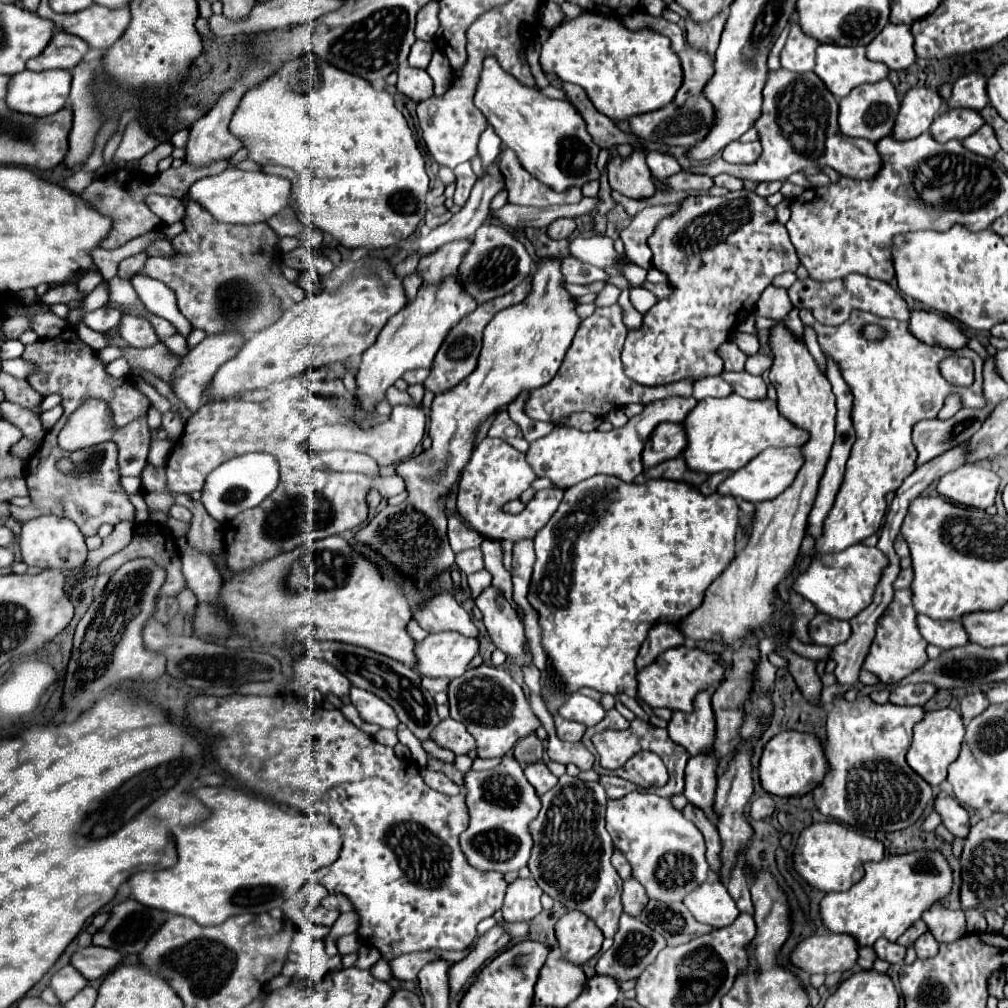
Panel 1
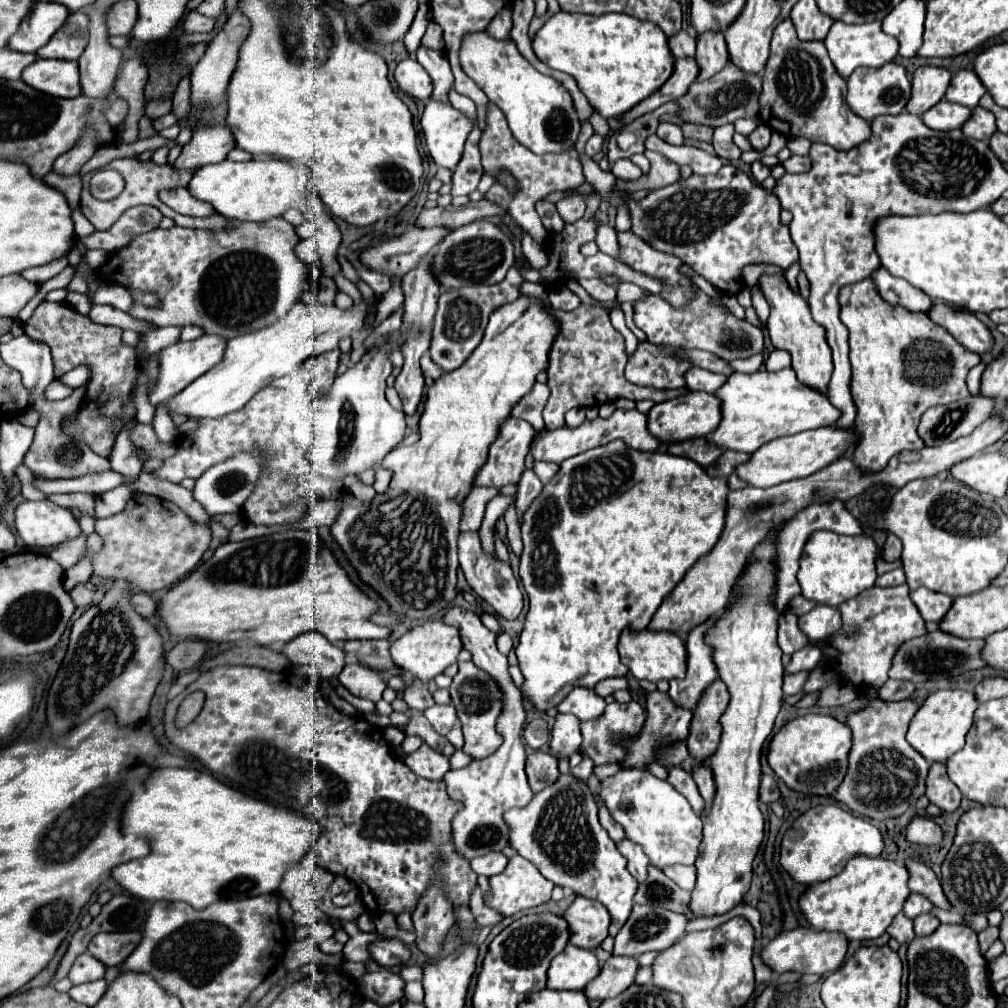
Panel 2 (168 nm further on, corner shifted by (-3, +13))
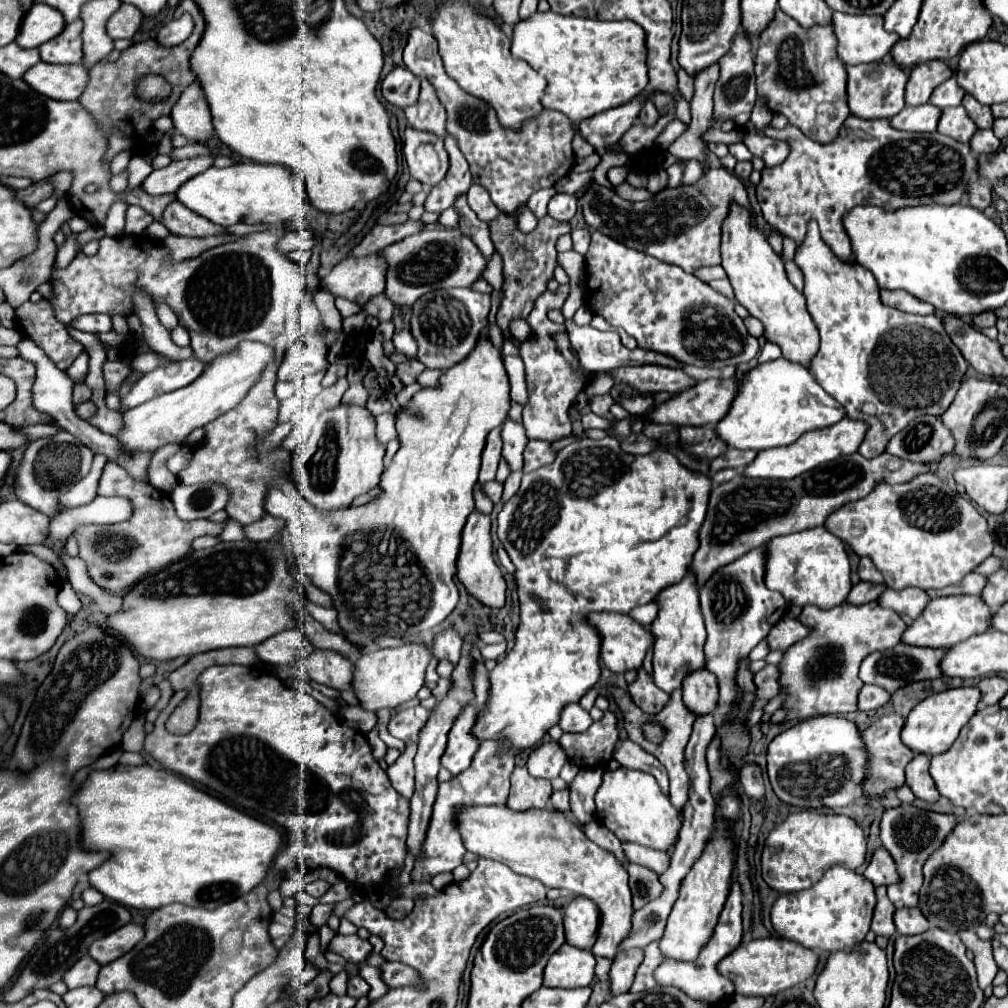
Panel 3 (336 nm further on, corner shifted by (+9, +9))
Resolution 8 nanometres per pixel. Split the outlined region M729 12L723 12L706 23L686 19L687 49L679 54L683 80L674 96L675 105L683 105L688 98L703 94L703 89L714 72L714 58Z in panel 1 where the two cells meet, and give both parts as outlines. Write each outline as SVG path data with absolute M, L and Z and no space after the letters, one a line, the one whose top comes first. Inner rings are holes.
M723 12L709 19L706 23L695 23L690 18L686 19L685 32L687 46L698 51L707 52L707 55L715 58L717 47L721 39L721 33L726 24L729 12Z
M687 46L687 49L679 54L679 59L683 80L673 102L681 106L688 98L703 94L704 86L714 72L714 58L707 55L707 52Z

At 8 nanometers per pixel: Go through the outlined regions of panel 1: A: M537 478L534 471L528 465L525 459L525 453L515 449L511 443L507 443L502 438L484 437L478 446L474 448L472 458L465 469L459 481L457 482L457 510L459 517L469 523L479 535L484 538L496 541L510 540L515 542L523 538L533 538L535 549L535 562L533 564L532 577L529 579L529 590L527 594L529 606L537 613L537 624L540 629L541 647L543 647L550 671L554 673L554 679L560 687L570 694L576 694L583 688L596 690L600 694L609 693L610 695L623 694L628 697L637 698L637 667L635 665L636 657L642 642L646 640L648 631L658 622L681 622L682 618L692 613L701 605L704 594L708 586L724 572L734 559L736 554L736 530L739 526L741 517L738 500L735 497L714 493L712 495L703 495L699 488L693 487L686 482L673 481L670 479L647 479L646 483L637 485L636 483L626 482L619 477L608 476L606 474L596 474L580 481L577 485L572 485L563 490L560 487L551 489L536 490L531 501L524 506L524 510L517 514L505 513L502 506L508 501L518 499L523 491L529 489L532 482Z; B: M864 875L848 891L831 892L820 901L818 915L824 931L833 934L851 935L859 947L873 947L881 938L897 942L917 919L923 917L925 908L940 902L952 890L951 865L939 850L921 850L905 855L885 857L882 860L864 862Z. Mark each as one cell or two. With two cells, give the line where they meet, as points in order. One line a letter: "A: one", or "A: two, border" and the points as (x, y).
A: two, border (563, 490), (555, 510), (535, 533), (534, 537)
B: one

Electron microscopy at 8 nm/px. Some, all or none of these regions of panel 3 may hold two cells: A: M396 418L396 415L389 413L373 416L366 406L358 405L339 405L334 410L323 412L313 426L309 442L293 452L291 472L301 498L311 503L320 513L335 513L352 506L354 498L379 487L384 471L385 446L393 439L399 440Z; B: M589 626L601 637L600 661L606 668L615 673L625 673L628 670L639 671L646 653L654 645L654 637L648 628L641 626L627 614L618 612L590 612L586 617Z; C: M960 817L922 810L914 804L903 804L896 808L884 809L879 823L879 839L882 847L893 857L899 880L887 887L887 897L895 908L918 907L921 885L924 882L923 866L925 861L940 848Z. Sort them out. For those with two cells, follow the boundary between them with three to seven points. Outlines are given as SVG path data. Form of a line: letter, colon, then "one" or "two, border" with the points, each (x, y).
A: two, border (374, 416), (375, 437), (384, 447)
B: one
C: one

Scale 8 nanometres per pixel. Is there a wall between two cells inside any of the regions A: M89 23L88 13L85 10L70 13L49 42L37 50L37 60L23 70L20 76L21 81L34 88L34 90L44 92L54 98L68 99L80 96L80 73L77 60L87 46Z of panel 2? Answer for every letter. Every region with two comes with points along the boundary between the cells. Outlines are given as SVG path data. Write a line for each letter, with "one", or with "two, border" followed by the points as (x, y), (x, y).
A: two, border (38, 57), (57, 59), (76, 61)

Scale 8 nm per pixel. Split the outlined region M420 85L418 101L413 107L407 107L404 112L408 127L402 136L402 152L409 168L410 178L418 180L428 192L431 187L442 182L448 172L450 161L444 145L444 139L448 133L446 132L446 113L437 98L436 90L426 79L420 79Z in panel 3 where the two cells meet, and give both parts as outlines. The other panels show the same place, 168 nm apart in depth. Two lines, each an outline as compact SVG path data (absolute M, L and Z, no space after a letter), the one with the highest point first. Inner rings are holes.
M420 79L420 96L413 107L407 107L405 116L408 127L434 134L444 141L446 132L446 113L443 109L436 90L426 79Z
M407 127L402 142L403 157L411 179L418 180L427 192L443 181L450 166L444 141L434 134Z

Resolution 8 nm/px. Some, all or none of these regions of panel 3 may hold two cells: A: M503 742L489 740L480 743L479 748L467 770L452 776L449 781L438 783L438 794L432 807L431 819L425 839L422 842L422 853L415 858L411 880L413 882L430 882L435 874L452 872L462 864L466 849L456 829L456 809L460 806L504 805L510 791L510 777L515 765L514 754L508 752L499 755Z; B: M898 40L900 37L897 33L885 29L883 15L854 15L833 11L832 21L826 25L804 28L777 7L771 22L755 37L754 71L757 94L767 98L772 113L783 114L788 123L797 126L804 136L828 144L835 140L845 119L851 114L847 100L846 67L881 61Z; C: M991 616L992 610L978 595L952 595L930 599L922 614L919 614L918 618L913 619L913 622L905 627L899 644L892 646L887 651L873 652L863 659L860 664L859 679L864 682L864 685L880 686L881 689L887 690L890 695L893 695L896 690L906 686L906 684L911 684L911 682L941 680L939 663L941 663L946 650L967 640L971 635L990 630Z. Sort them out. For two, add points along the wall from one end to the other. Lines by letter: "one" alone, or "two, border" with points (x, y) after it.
A: one
B: two, border (832, 21), (831, 24), (836, 41), (835, 54), (846, 66)
C: two, border (900, 643), (941, 647), (945, 651)

